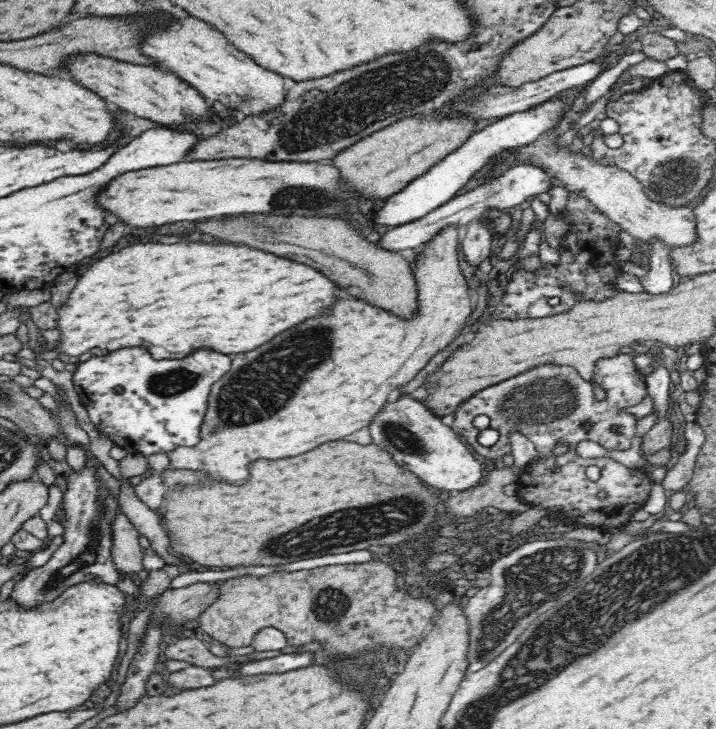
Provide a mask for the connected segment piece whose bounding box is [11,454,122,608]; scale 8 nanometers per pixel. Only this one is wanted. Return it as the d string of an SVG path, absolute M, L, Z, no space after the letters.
M90 454L86 457L84 470L68 476L67 489L62 498L65 514L65 522L62 525L65 528L64 541L44 566L32 569L23 577L16 579L11 599L19 606L34 608L52 602L64 590L68 590L78 582L84 582L88 576L111 585L122 579L111 555L113 543L111 522L115 512L120 509L119 501L98 479L97 462L96 456Z

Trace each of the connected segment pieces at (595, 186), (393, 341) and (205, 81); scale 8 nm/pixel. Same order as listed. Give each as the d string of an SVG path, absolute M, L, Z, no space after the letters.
M560 122L550 128L548 132L540 134L535 142L517 149L516 162L520 160L531 160L534 165L547 169L548 174L555 176L560 184L564 184L570 193L583 192L584 198L594 204L600 213L631 234L636 240L646 243L652 238L659 238L669 250L676 246L688 246L696 242L696 217L691 207L668 206L663 202L656 202L647 196L640 184L629 172L610 166L600 164L591 155L572 153L568 148L560 149L557 146L558 135L556 129Z
M456 225L447 226L422 249L416 250L417 256L411 263L418 291L418 312L414 318L402 320L396 314L358 298L336 298L326 314L308 318L296 328L258 346L258 350L232 354L231 370L211 386L198 444L178 446L168 452L170 468L206 470L216 480L242 484L248 478L248 464L258 458L276 460L304 454L324 442L338 440L368 426L399 388L414 379L431 358L454 340L472 314L470 302L474 297L468 295L471 282L462 274L458 257L462 233Z
M178 18L168 30L144 32L140 51L162 62L168 70L176 70L183 81L192 85L207 100L222 102L228 109L239 110L243 117L262 114L282 106L286 96L286 78L260 66L247 54L230 46L222 32L198 18Z

